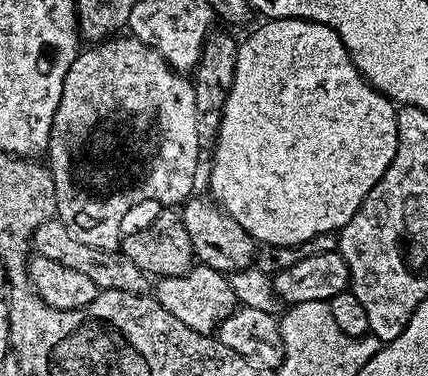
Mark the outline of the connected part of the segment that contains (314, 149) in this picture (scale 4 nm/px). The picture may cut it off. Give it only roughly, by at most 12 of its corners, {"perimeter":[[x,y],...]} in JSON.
{"perimeter":[[330,26],[238,43],[209,197],[267,246],[352,220],[395,103]]}

